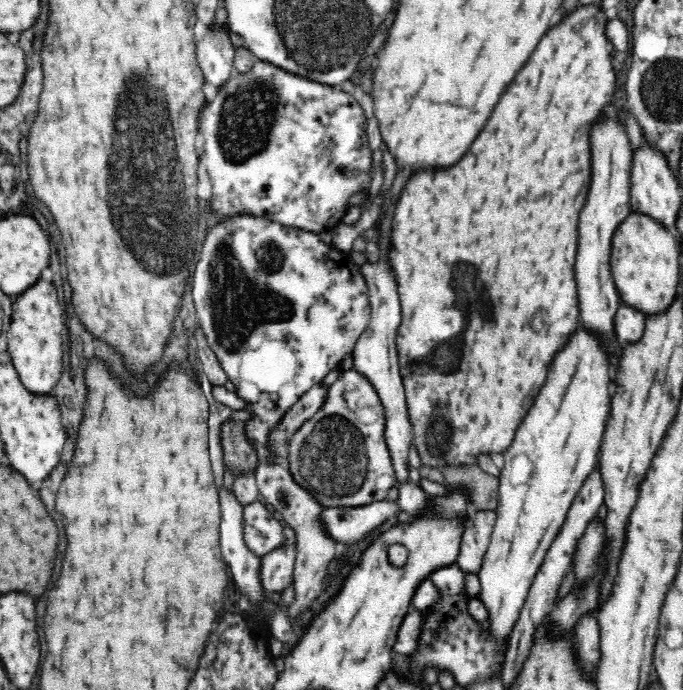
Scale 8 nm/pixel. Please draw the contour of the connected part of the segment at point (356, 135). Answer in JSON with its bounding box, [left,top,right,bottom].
[199,59,373,233]

